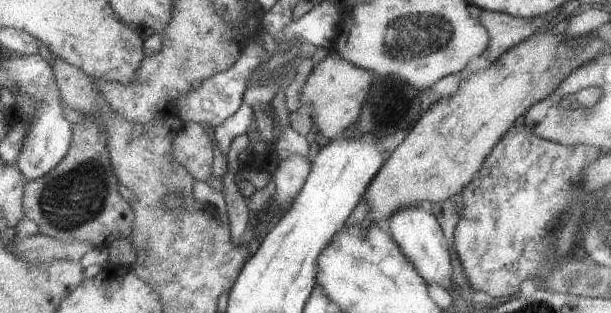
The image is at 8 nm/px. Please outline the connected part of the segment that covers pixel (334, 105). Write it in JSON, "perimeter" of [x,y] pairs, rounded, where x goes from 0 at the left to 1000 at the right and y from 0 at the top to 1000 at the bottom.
{"perimeter":[[[543,153],[534,182],[509,220],[493,281],[491,339],[484,358],[501,364],[509,380],[514,425],[525,425],[543,450],[555,444],[588,383],[610,246],[602,224],[566,188],[553,157]]]}

